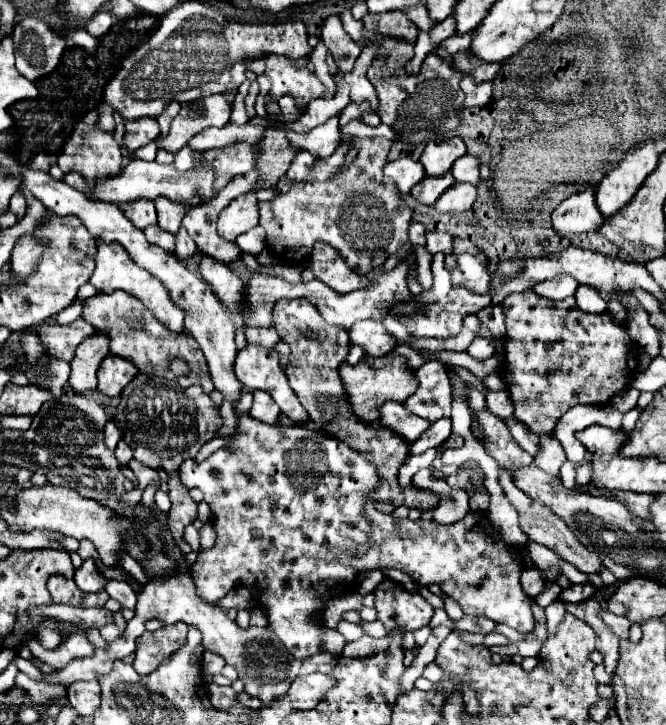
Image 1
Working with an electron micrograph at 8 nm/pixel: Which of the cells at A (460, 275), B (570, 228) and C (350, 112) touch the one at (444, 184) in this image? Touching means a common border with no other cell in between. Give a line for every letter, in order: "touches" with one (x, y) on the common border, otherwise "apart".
A: apart
B: apart
C: apart

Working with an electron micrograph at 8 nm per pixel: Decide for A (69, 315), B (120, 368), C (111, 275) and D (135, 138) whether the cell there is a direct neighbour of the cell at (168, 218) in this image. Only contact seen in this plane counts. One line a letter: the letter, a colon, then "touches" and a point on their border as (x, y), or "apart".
A: apart
B: apart
C: apart
D: apart

